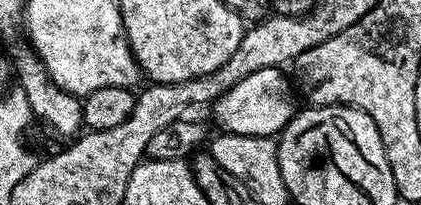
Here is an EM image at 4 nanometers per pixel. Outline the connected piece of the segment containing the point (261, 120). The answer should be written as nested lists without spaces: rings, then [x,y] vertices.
[[[280,67],[263,68],[245,76],[217,97],[211,111],[222,132],[247,135],[248,137],[275,137],[285,129],[297,112],[296,94],[288,74]]]

